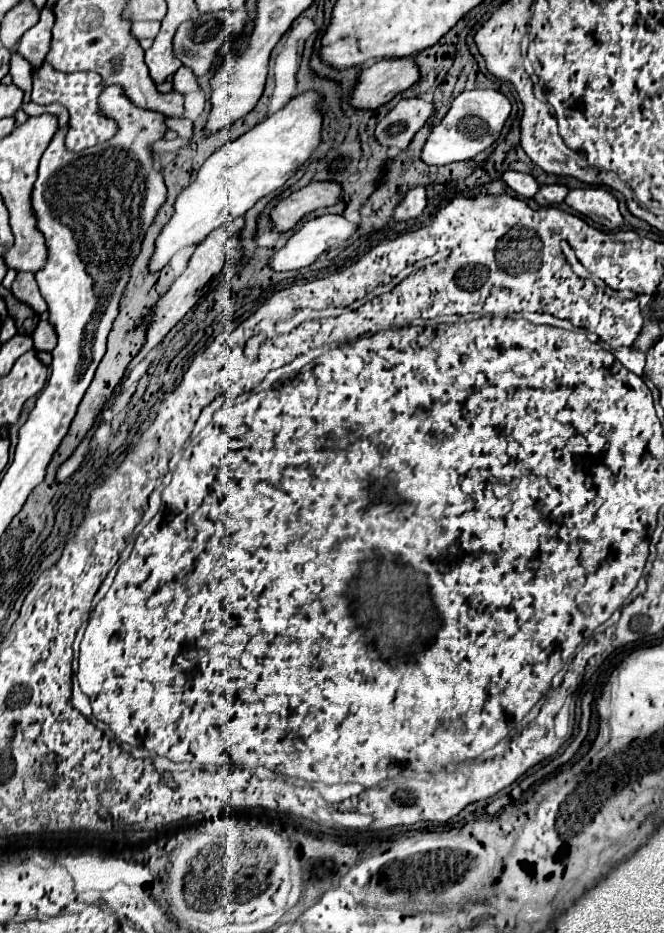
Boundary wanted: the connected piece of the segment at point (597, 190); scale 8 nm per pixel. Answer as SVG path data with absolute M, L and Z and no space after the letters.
M603 187L571 189L565 197L565 203L605 229L617 229L623 223L617 199Z

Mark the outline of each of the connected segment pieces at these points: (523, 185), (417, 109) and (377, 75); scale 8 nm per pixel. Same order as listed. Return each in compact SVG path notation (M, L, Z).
M505 171L501 179L517 193L523 197L533 197L539 189L539 183L529 175L529 173L519 173L519 171Z
M401 99L391 113L387 113L375 127L373 137L383 147L405 149L413 135L427 123L433 115L433 105L419 99Z
M415 57L401 61L377 61L365 69L349 95L349 105L357 111L377 111L397 93L403 93L419 79Z

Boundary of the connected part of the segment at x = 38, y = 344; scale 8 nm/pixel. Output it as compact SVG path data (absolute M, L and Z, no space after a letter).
M41 321L31 337L33 337L33 349L39 353L41 351L51 353L57 345L57 335L55 335L55 329L49 325L49 321Z

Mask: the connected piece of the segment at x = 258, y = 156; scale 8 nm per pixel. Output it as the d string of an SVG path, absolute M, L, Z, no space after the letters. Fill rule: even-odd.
M305 91L291 99L273 117L227 143L203 163L197 179L177 195L173 205L175 211L155 239L155 251L147 265L149 273L161 271L177 251L201 243L211 231L225 225L229 217L233 223L237 217L245 215L247 209L251 209L261 197L279 189L299 169L299 165L309 159L321 137L321 113L317 111L319 101L319 93Z

